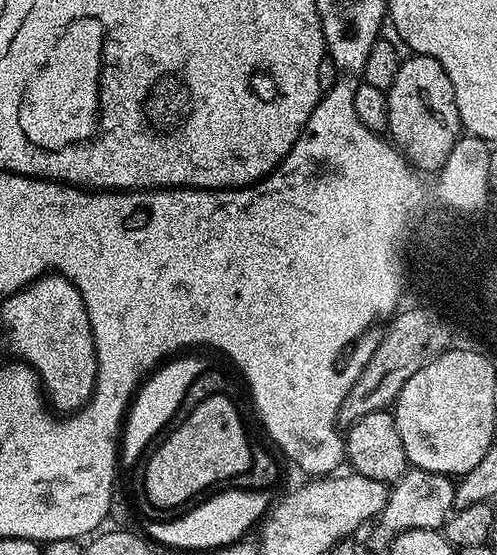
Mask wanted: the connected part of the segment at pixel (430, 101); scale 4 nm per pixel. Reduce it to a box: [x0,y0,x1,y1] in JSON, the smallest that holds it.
[386,55,462,173]

